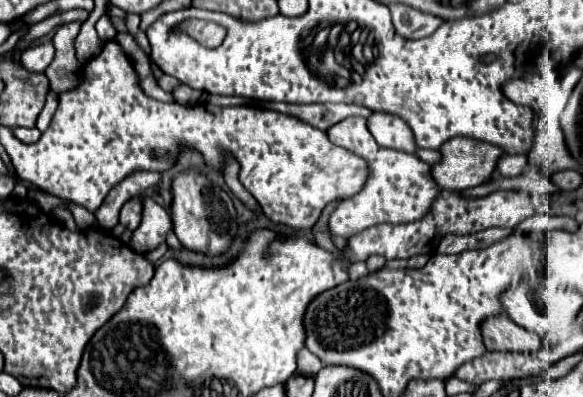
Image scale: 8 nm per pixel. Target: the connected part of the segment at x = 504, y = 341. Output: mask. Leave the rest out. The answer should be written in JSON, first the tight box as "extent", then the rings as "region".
{"extent":[483,314,541,352],"region":[[[507,314],[483,320],[483,342],[487,350],[501,352],[535,352],[541,348],[541,338],[511,322]]]}

